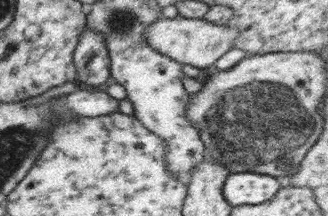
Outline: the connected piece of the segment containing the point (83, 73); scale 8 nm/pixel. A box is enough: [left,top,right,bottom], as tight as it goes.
[73,28,110,88]

